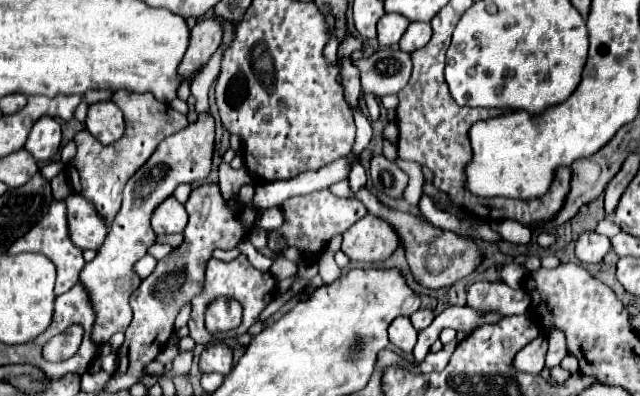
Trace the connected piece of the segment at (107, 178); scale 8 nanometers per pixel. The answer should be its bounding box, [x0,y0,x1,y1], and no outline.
[66,91,188,225]

